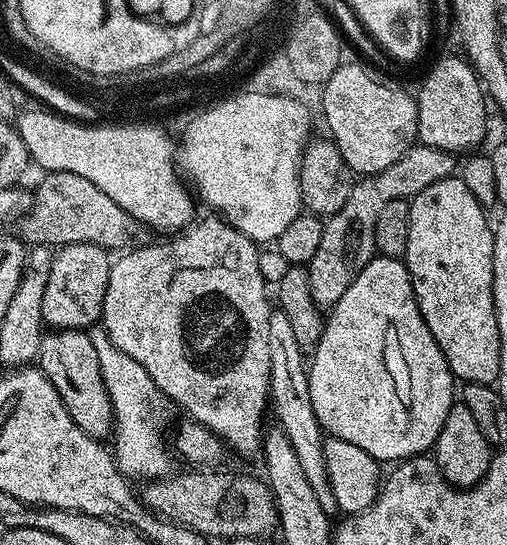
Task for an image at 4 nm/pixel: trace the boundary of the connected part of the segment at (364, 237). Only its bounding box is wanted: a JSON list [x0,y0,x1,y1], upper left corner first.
[306,144,458,308]

